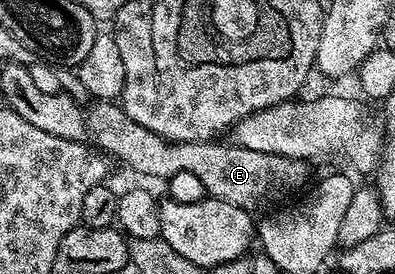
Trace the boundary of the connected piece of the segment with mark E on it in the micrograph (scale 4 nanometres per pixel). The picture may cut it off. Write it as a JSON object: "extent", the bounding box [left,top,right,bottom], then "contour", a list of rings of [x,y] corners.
{"extent":[85,101,308,212],"contour":[[[95,101],[90,105],[92,107],[85,111],[90,140],[108,156],[116,155],[121,162],[128,163],[139,175],[152,175],[165,181],[173,177],[173,173],[194,173],[201,185],[205,185],[210,198],[229,201],[229,205],[244,207],[249,212],[254,212],[255,207],[270,208],[282,204],[287,201],[282,199],[289,198],[307,179],[308,164],[302,159],[219,143],[223,141],[171,143],[137,125],[137,121],[128,117],[118,102]]]}

